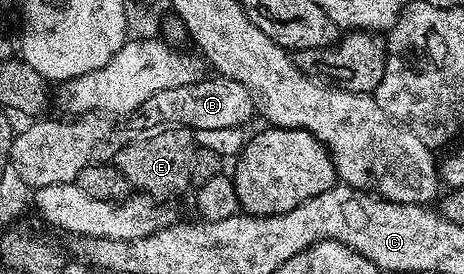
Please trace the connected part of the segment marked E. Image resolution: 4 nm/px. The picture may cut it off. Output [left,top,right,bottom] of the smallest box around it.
[115,127,198,201]

